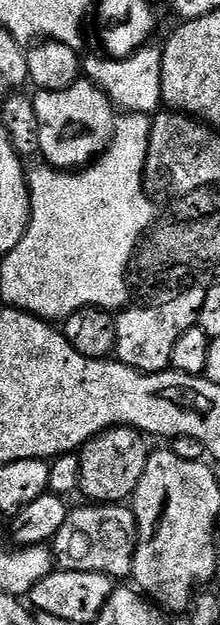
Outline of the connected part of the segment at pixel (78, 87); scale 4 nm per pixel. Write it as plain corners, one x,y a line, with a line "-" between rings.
81,80
70,84
70,88
36,90
31,99
34,112
38,112
40,154
47,165
76,172
101,157
111,144
118,114
112,99
95,82

